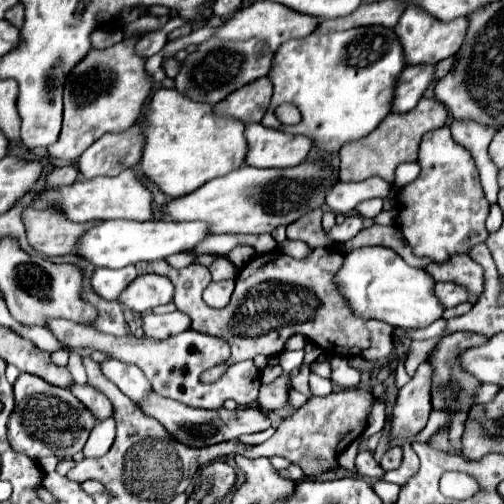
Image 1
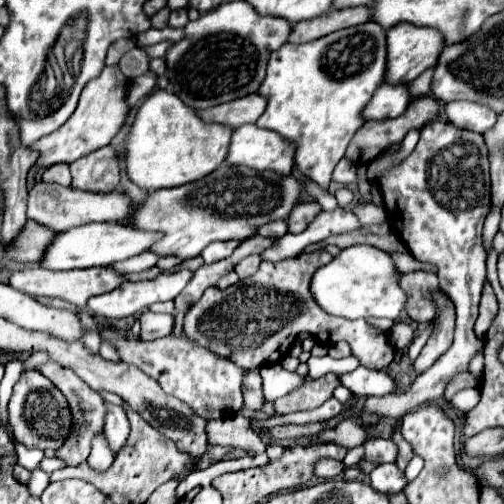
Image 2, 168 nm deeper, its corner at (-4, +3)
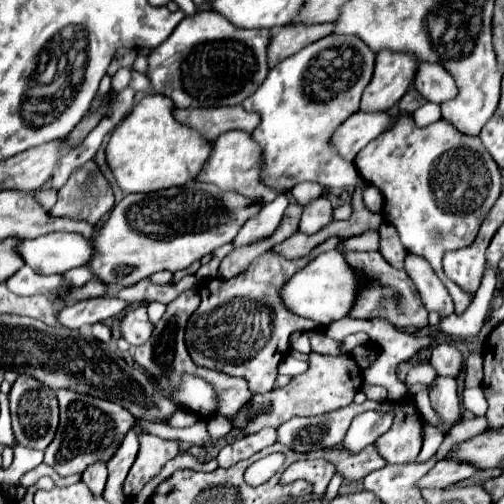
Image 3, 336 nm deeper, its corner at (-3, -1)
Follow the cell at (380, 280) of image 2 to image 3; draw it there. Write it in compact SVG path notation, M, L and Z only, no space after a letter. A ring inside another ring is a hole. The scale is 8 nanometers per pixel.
M335 249L335 251L321 253L305 269L293 275L293 279L289 279L289 283L285 283L285 287L281 289L281 297L285 299L285 305L293 313L301 317L309 317L321 325L329 325L349 315L363 287L365 287L365 273L361 269L355 269L343 257L343 253Z

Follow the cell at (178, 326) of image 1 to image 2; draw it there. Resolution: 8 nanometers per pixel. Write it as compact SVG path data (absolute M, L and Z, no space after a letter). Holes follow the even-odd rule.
M144 311L140 315L140 339L146 341L154 341L160 339L162 335L170 335L172 327L174 327L174 317L172 315L160 315L160 313L152 313L152 311Z

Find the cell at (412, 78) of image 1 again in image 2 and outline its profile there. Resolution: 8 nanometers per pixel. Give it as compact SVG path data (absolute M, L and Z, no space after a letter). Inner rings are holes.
M382 83L378 91L374 91L370 105L366 105L366 111L362 111L362 119L394 119L406 111L410 103L410 93L406 85L388 85Z

